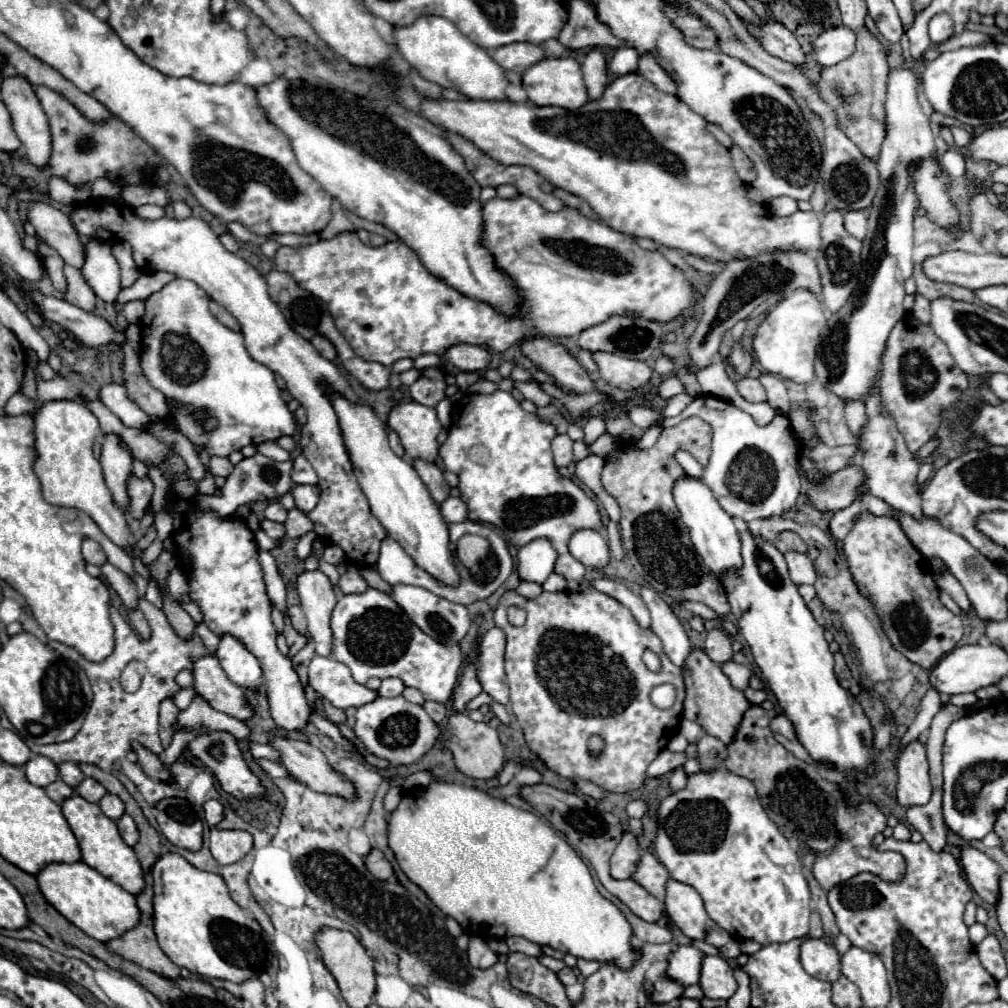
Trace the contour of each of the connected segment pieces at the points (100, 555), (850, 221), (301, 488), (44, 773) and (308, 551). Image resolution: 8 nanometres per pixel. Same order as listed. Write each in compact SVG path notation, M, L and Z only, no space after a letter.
M84 538L82 542L82 556L88 564L94 564L94 566L102 566L106 562L106 554L102 552L100 544L90 538Z
M852 210L852 212L846 212L844 214L844 228L856 236L858 240L864 240L866 236L866 230L868 230L868 218L862 210Z
M298 484L294 486L292 496L296 500L296 508L300 508L302 512L312 512L320 500L320 488L310 484Z
M32 756L24 764L24 772L26 772L28 782L32 782L36 786L42 786L42 788L58 778L56 764L52 760L48 760L46 756Z
M310 532L310 534L306 534L306 536L300 538L300 542L298 542L298 546L296 546L296 556L298 556L300 560L306 560L308 556L312 556L312 540L314 540L314 538L316 538L314 532Z

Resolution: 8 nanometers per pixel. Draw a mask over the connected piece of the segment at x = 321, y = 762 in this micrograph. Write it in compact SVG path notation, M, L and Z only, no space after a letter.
M270 736L270 746L280 754L280 764L292 778L316 792L354 798L354 788L338 772L334 772L326 756L308 742Z

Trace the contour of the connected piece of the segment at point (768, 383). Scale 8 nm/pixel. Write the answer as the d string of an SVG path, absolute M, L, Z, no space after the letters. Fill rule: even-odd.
M762 374L758 380L760 380L760 384L766 388L768 404L770 404L776 412L786 414L792 404L790 404L790 400L788 400L788 392L786 392L784 382L782 382L778 376L774 376L774 374Z

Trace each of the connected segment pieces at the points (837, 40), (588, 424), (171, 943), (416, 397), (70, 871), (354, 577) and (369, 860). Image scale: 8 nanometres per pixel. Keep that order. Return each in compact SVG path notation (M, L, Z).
M840 26L820 32L812 42L812 56L820 66L834 66L840 60L846 60L854 52L856 36L850 28Z
M588 416L588 418L584 420L582 430L584 430L584 442L586 442L588 446L594 444L594 442L606 432L604 418L602 418L602 416Z
M166 852L156 862L162 866L154 884L154 932L164 954L182 968L183 978L189 978L190 970L208 978L244 982L270 966L268 936L262 936L258 922L230 898L220 874L198 870L176 852Z
M422 376L410 386L410 396L418 404L434 408L444 398L444 390L446 390L444 380L432 380L432 378Z
M50 862L46 864L38 874L36 880L40 884L42 896L74 926L78 926L82 932L88 936L108 942L122 932L130 930L138 922L138 908L136 908L136 898L122 890L118 884L112 880L104 878L84 862Z
M354 564L348 566L348 572L340 576L338 586L336 586L336 590L340 594L356 594L356 592L364 592L366 588L368 588L368 584L364 582L364 578L360 576L360 572Z
M372 850L366 858L366 868L368 872L372 872L372 876L376 876L378 880L388 880L392 876L392 866L390 862L384 858L384 854L380 850Z

